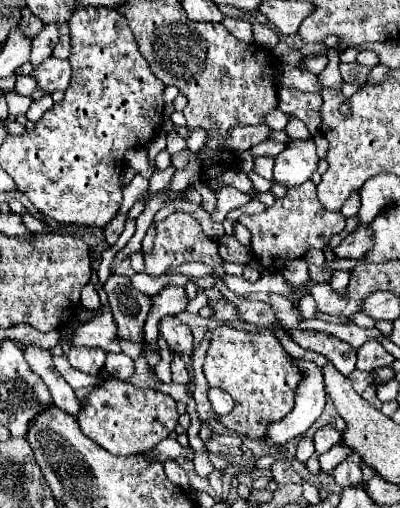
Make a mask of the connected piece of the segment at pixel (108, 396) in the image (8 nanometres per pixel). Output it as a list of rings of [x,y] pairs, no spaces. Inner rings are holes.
[[[103,380],[81,402],[77,416],[81,432],[115,456],[151,452],[179,424],[175,400],[159,390],[137,388],[125,380]]]

